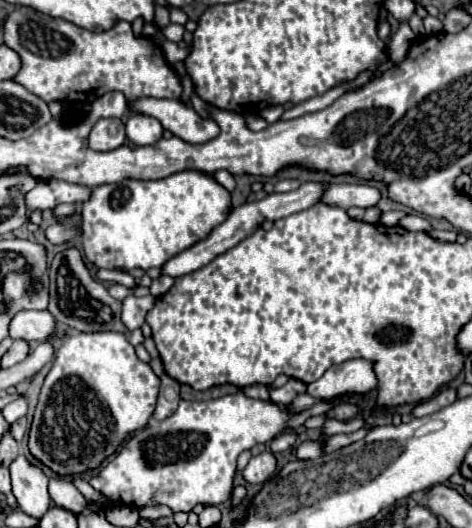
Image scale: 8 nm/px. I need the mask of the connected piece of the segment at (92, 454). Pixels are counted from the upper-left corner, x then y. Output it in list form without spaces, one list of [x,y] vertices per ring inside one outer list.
[[[73,333],[57,351],[53,367],[41,387],[29,431],[31,455],[59,477],[71,477],[101,467],[107,457],[117,453],[129,433],[147,425],[155,411],[159,385],[161,379],[135,355],[133,345],[123,333]]]

